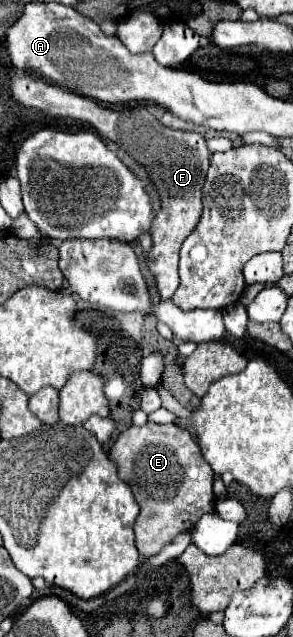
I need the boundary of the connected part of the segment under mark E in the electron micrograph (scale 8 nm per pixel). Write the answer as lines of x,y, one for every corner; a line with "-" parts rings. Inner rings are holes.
131,425
109,449
109,459
117,465
117,475
131,487
141,507
133,529
135,545
143,557
159,553
173,537
191,531
201,515
215,509
213,469
203,459
197,441
179,425

